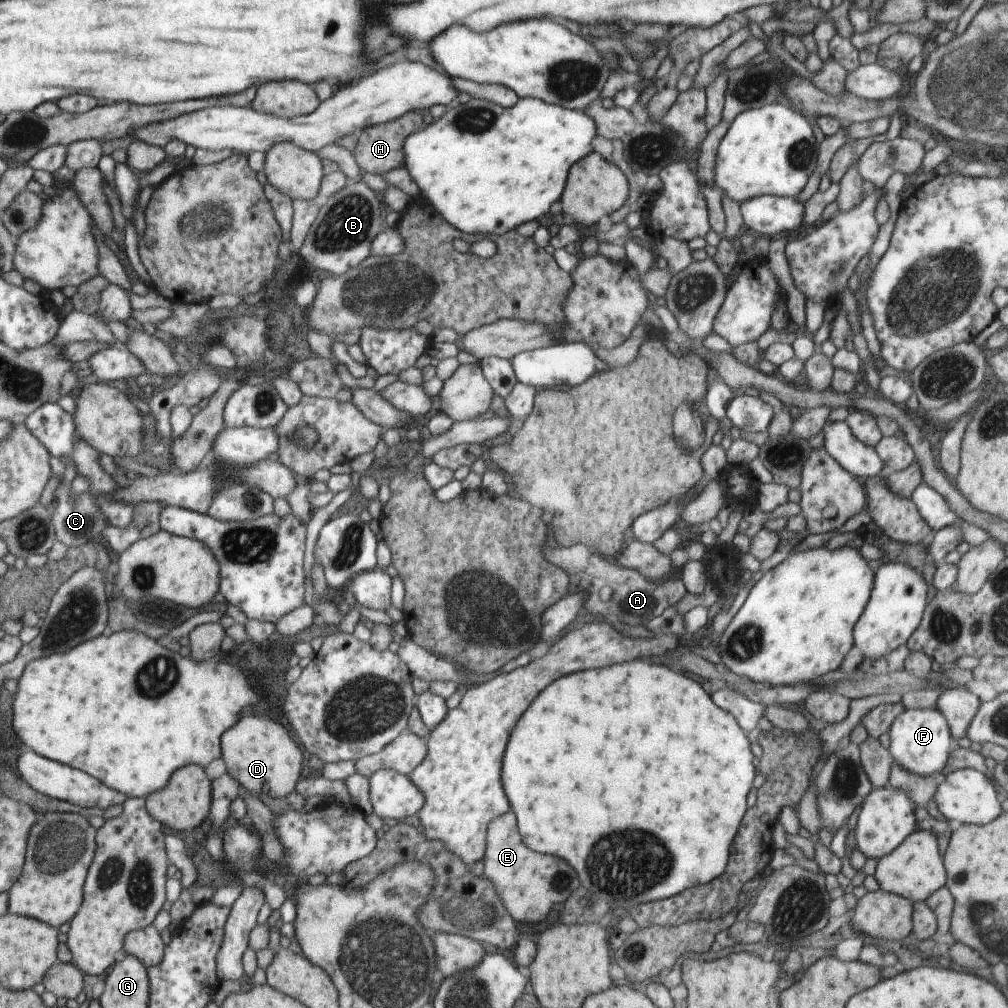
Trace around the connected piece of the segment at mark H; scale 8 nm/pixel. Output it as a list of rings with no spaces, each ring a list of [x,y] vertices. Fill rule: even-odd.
[[[410,111],[389,123],[378,123],[373,127],[365,128],[364,131],[359,132],[359,143],[354,152],[358,166],[364,173],[372,172],[380,175],[384,172],[390,172],[394,168],[400,168],[405,164],[403,144],[407,137],[422,128],[422,124],[424,124],[423,113]]]

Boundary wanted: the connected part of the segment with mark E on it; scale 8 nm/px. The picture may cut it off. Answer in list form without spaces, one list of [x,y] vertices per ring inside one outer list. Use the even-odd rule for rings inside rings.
[[[511,810],[490,821],[483,857],[483,874],[491,880],[502,904],[516,921],[536,924],[544,920],[556,904],[562,904],[580,886],[576,872],[564,860],[558,860],[556,856],[536,854],[522,842],[517,818]]]

